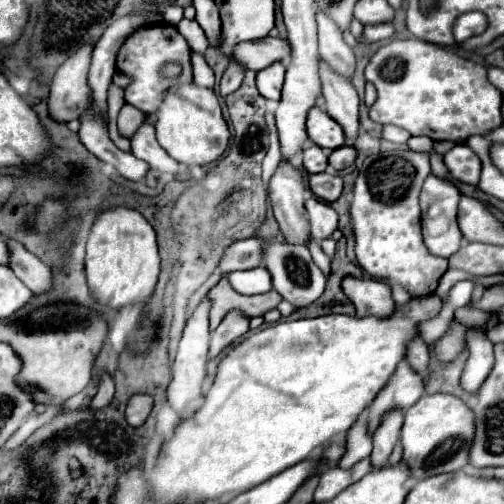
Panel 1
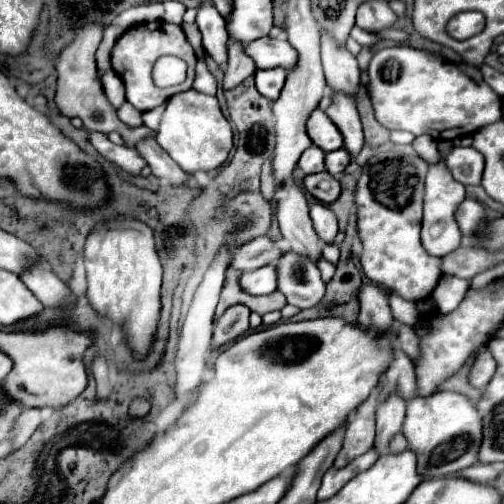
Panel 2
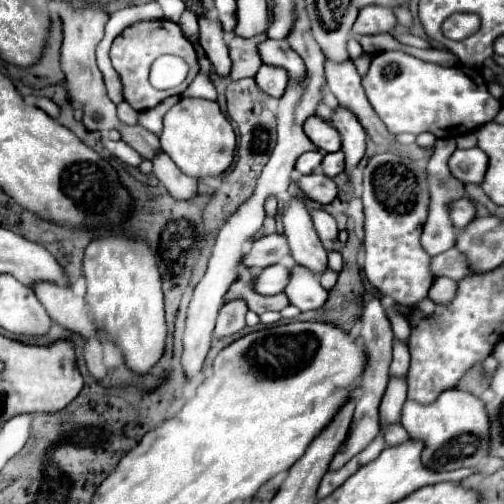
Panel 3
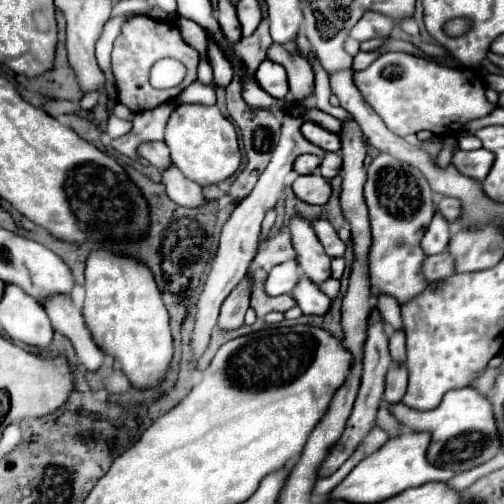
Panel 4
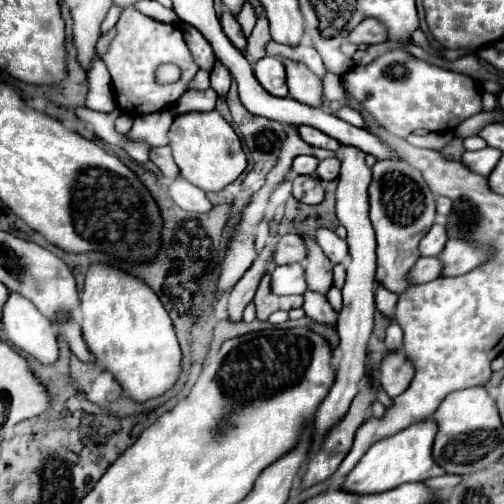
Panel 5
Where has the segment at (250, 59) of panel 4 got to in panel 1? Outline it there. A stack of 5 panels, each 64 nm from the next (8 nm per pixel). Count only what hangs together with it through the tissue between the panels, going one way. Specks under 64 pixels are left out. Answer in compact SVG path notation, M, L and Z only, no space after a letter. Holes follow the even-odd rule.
M230 56L230 64L220 80L220 94L228 96L228 94L236 92L244 80L244 72L246 72L244 64L236 64L236 60L232 60L232 56Z

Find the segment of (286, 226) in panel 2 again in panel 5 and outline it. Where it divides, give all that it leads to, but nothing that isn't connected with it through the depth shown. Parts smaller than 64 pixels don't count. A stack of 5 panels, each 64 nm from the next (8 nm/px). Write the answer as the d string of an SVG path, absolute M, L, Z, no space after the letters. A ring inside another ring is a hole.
M304 236L304 240L306 240L306 246L308 246L308 256L304 260L306 284L312 292L326 296L328 290L332 288L332 264L322 254L320 246L316 242L312 242L310 236Z

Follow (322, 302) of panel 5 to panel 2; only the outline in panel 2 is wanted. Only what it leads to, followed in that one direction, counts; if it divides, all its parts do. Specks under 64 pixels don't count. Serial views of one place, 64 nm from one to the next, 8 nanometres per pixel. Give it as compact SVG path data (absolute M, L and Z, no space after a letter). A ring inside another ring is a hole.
M288 252L278 262L278 290L286 296L288 304L306 310L324 298L326 286L316 264Z

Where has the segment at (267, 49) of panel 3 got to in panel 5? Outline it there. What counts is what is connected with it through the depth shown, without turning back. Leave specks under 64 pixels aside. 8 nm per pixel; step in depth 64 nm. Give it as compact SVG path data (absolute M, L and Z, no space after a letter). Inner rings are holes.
M284 60L284 66L288 74L290 98L308 106L322 106L322 80L300 62Z

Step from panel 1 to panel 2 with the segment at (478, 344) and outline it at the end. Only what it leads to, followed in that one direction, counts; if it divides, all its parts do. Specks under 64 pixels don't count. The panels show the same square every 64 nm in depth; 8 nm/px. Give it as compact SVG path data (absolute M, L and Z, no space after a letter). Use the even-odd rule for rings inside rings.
M482 348L470 370L470 384L476 388L486 388L488 380L494 376L494 370L496 370L496 360L492 358L488 348Z

